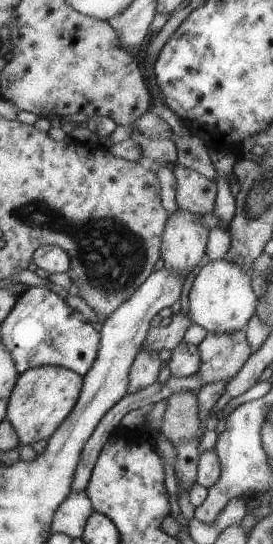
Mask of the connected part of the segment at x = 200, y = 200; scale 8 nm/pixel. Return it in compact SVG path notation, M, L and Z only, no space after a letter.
M178 163L170 170L176 177L176 205L194 215L208 215L214 209L214 181Z

